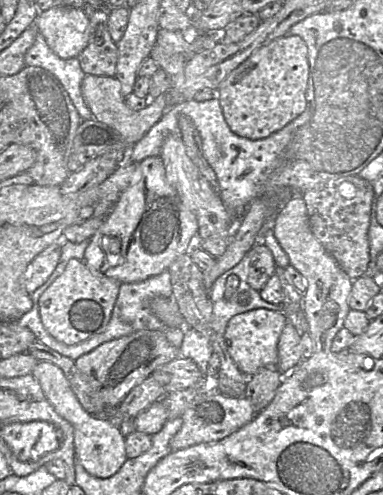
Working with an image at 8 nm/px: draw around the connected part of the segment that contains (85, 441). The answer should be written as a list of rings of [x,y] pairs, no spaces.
[[[38,361],[32,375],[56,413],[68,421],[74,430],[76,460],[92,476],[108,478],[114,475],[128,459],[125,451],[125,438],[118,424],[105,417],[96,417],[82,408],[63,371],[48,361]]]

